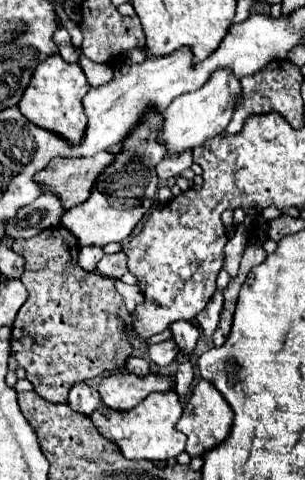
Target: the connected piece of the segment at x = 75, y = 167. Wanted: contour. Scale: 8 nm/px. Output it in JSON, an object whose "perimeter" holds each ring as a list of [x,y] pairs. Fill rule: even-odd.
{"perimeter":[[[107,151],[91,157],[55,157],[45,169],[35,173],[35,181],[43,185],[47,193],[59,197],[63,209],[69,211],[89,197],[95,177],[111,159],[115,157]]]}

